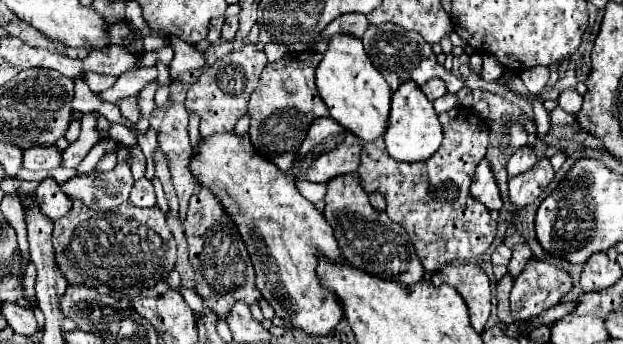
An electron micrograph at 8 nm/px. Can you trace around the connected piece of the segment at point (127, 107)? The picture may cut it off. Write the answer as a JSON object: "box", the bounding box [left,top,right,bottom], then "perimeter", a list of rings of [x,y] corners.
{"box":[118,97,140,123],"perimeter":[[[126,97],[126,99],[122,99],[122,101],[118,103],[118,107],[120,107],[122,115],[124,115],[128,121],[132,121],[132,123],[138,121],[140,113],[138,113],[138,107],[136,107],[136,97]]]}

